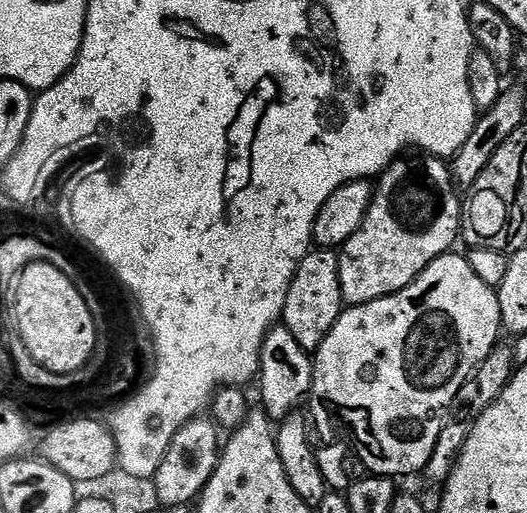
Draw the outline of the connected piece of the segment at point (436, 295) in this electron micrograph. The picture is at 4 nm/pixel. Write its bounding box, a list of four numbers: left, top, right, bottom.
[312,252,502,475]

